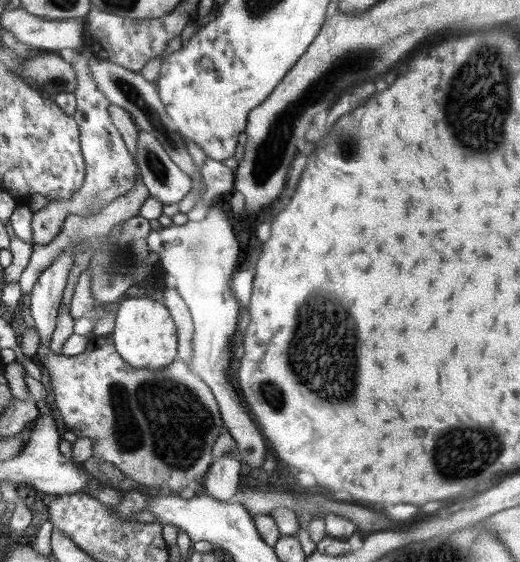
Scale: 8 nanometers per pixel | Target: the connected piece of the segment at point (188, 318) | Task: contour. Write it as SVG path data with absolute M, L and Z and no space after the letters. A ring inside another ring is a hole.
M166 288L163 297L165 300L162 304L169 309L177 329L178 352L176 360L185 362L189 367L191 360L193 360L192 338L194 335L194 322L190 310L175 288Z

